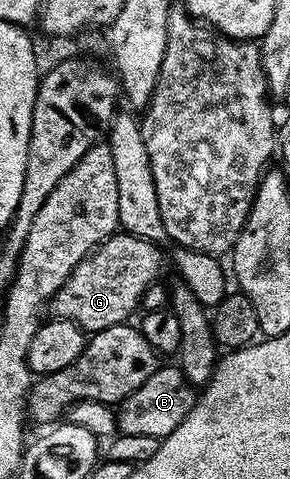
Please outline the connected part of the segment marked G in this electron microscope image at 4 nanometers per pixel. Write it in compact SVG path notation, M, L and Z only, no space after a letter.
M115 233L99 243L76 269L60 285L48 307L53 318L67 319L87 333L103 331L112 325L127 322L130 314L139 310L144 289L148 289L159 278L162 271L162 255L157 242L140 236Z

